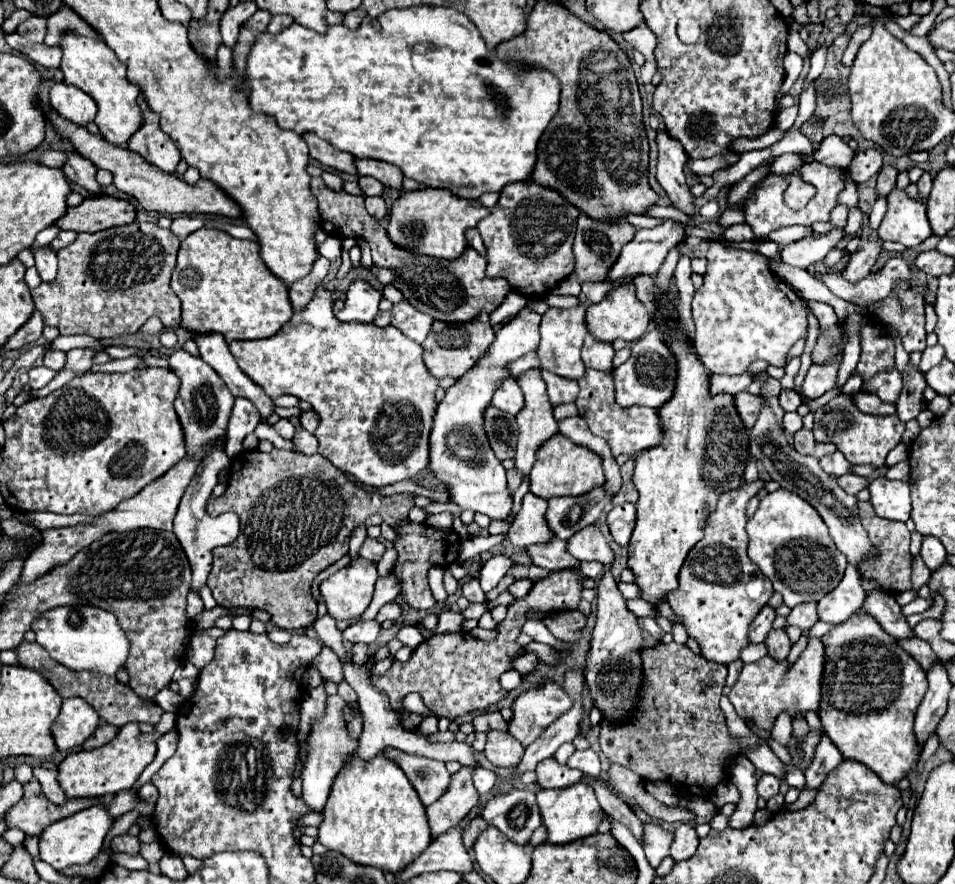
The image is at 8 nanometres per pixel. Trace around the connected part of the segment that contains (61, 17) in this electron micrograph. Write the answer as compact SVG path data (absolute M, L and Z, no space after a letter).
M60 8L60 12L54 12L52 16L48 16L48 32L44 42L48 46L56 46L58 44L58 34L64 30L72 30L82 34L82 36L90 36L96 38L96 32L92 32L92 28L88 28L88 24L84 20L80 20L74 12L70 12L68 8Z

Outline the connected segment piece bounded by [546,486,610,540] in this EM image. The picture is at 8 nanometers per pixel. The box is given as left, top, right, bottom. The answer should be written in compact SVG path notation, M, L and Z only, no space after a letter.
M594 488L584 496L564 496L564 498L550 498L546 524L552 528L552 534L560 540L568 540L578 530L594 524L598 516L608 508L608 496L604 488Z

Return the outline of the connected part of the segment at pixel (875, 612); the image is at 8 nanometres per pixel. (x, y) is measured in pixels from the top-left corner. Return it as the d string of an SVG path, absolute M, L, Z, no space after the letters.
M882 590L868 592L862 610L868 612L890 636L894 636L894 638L912 636L912 628L908 626L906 618L902 616L900 604L896 602L896 598L892 594L882 592Z

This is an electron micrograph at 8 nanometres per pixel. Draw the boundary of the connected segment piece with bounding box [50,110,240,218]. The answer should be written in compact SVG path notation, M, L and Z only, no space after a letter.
M50 110L50 118L52 118L54 128L74 144L74 150L78 154L88 158L96 168L112 172L112 176L114 176L112 184L118 190L134 196L146 210L162 212L162 214L220 214L220 216L228 216L228 218L240 216L240 208L236 204L232 204L232 200L228 200L228 196L224 196L224 192L220 192L220 188L216 188L216 184L212 184L210 180L198 180L194 186L190 186L174 174L160 172L158 168L148 164L144 158L140 158L132 150L108 144L100 134L94 136L86 128L80 128L76 124L64 120L54 110Z

